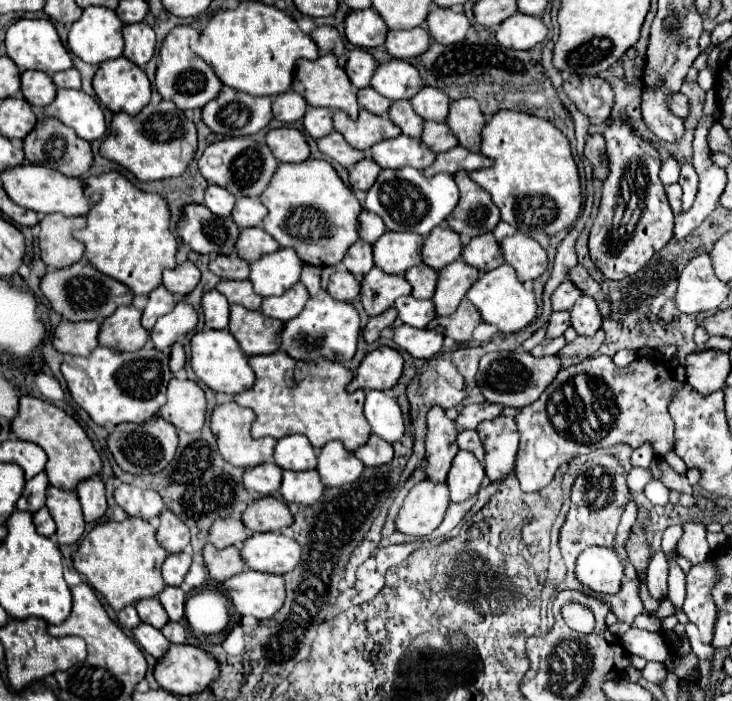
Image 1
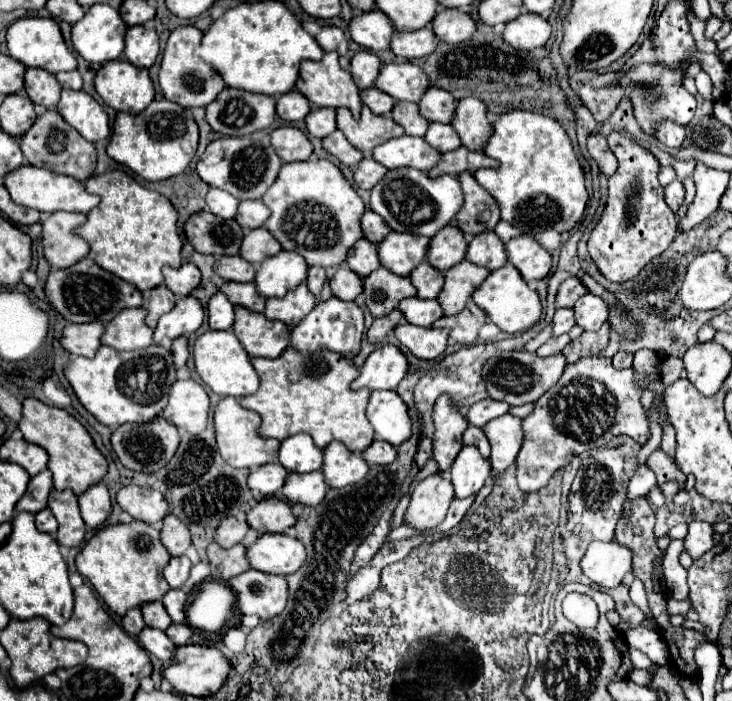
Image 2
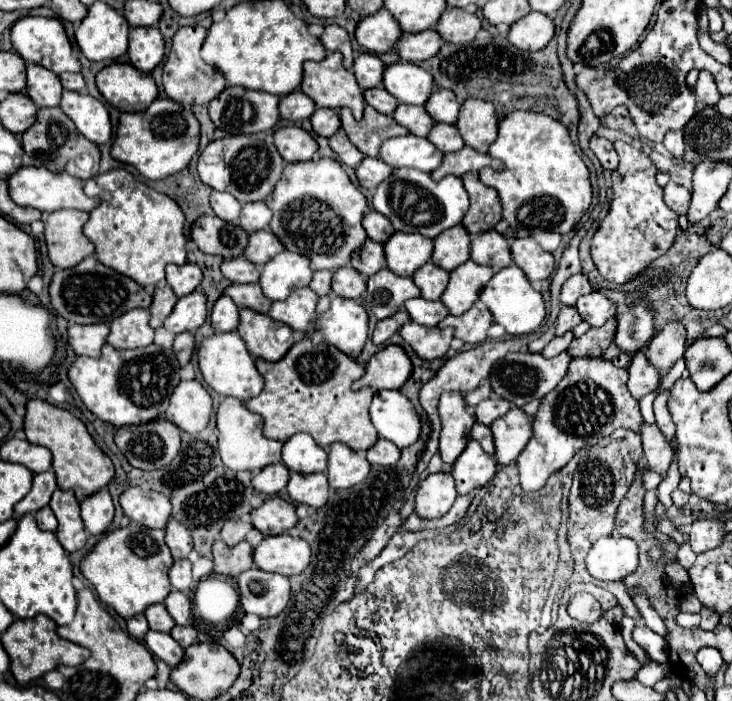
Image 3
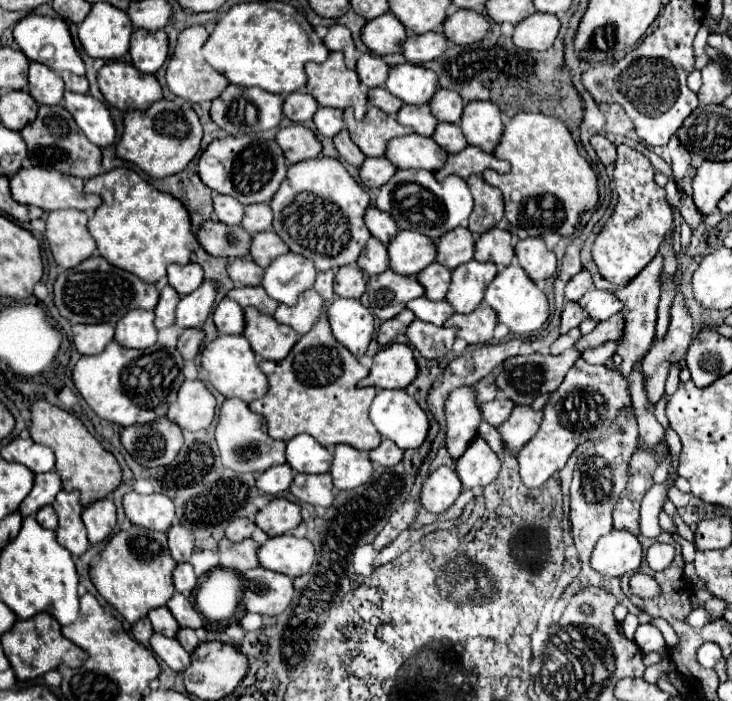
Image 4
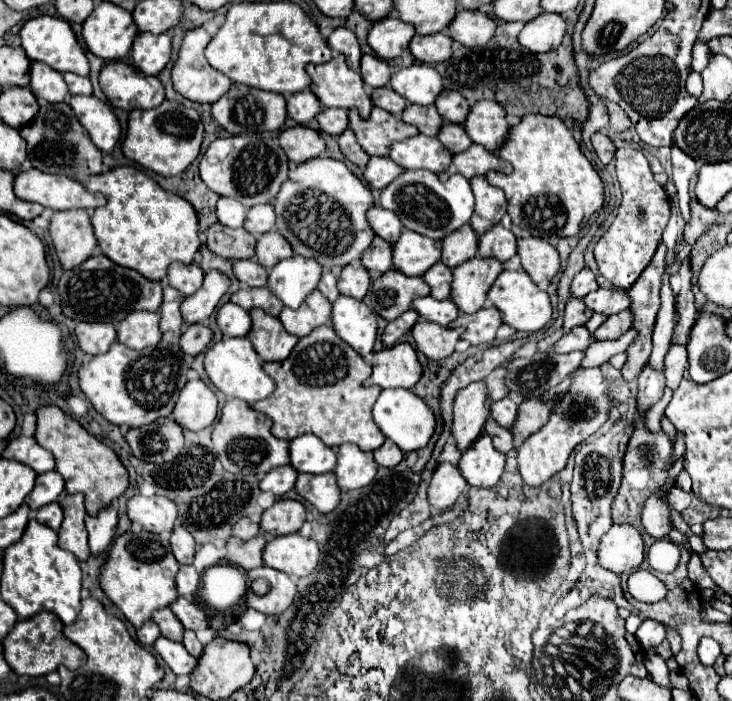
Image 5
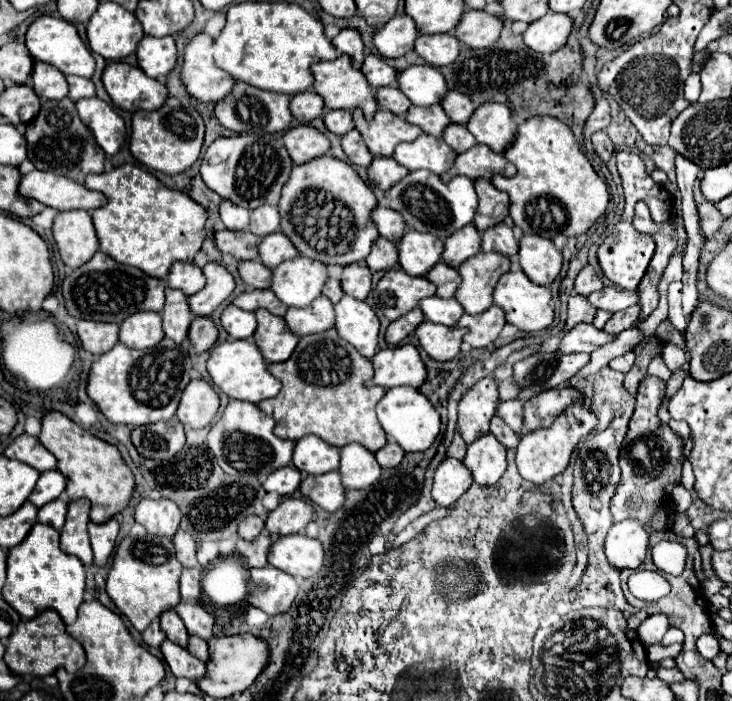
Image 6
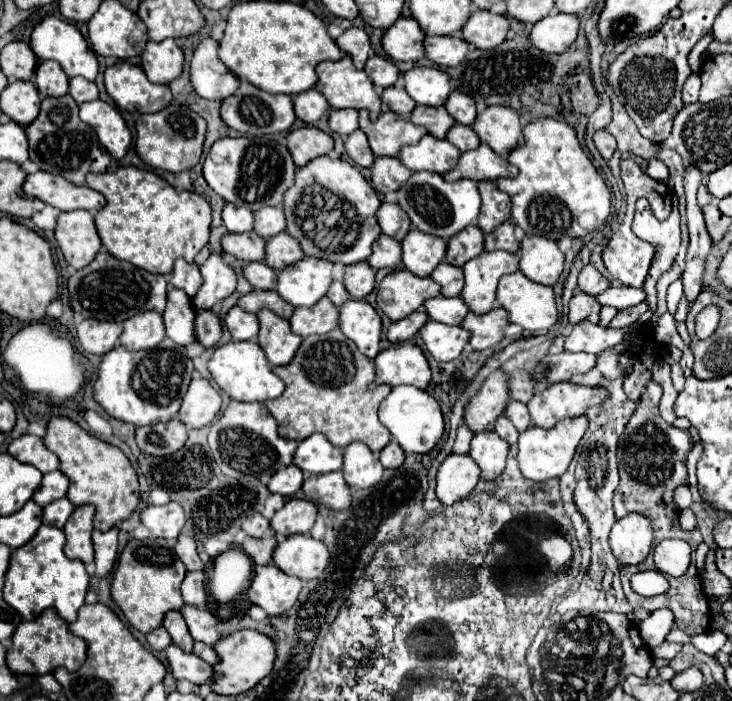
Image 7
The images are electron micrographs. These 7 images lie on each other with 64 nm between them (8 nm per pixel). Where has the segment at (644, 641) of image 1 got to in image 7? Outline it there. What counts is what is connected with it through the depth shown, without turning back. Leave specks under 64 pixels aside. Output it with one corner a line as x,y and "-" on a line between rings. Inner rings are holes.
662,608
662,610
654,610
646,620
642,620
638,624
638,632
650,648
656,648
666,640
672,626
674,626
672,612
668,612
668,608

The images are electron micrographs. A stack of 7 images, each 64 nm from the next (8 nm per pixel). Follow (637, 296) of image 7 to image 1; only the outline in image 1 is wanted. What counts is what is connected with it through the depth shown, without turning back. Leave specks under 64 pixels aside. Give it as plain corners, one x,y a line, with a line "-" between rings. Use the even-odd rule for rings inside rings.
580,296
570,310
572,328
582,336
594,336
594,332
602,326
602,314
598,310
596,300
590,296

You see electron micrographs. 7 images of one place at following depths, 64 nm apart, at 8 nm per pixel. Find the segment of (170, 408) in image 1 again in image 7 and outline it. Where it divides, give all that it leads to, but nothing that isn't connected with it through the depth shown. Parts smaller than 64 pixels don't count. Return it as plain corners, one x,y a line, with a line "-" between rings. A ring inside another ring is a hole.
200,378
190,382
190,388
184,396
178,416
188,428
202,428
216,418
216,414
220,412
220,406
222,406
222,398
218,390
212,388
208,380

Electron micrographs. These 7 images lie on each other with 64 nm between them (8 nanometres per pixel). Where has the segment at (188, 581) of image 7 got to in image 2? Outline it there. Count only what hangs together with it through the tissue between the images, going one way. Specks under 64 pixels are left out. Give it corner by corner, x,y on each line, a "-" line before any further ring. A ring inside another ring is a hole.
178,556
178,558
172,558
168,562
168,568
164,568
164,578
168,580
170,588
182,588
190,576
190,560
188,556

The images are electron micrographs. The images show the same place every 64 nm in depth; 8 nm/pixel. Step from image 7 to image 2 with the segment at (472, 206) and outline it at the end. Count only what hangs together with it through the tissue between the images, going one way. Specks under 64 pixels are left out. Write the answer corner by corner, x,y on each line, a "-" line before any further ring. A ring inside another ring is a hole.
414,168
388,170
388,174
372,188
372,196
370,196
370,208
376,214
380,214
392,230
396,232
424,230
418,234
428,238
432,238
436,232
448,226
454,220
456,212
460,212
462,204
464,204
464,192
456,176
444,174
432,180
424,172

